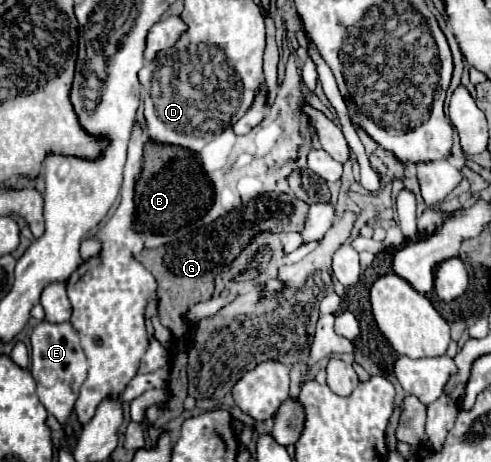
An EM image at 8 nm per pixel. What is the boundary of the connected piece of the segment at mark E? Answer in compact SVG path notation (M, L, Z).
M41 322L31 334L31 374L37 382L37 394L49 414L53 414L61 424L69 418L73 404L79 396L79 388L87 376L87 362L81 346L81 336L73 324L61 322Z

